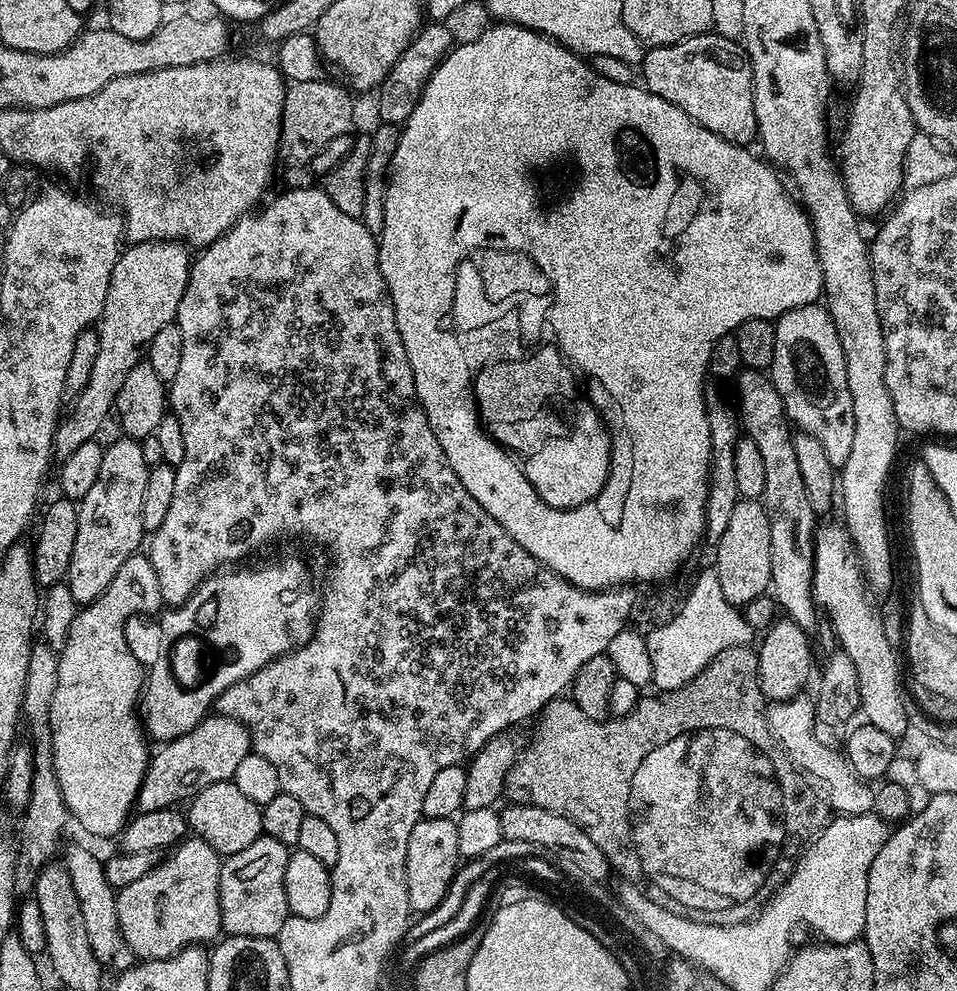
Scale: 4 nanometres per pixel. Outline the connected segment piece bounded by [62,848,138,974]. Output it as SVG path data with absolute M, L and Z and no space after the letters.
M72 848L68 857L62 860L64 868L70 874L70 882L74 882L74 894L78 894L78 906L82 906L82 919L86 921L86 938L90 938L90 947L94 949L94 958L98 958L100 967L119 974L137 963L138 957L130 950L130 942L122 938L122 930L118 926L117 889L110 886L104 873L101 857L87 852L84 848Z

